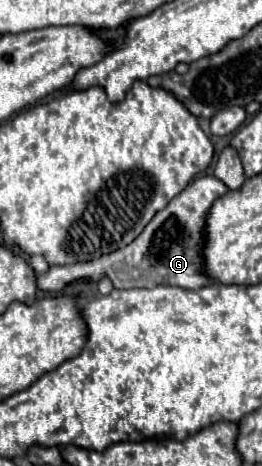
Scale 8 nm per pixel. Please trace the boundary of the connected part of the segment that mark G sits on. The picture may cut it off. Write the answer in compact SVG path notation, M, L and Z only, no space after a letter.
M202 175L194 179L182 193L178 193L166 209L154 215L154 219L144 227L144 231L124 249L106 253L96 261L84 261L76 265L50 267L48 273L38 275L38 289L60 291L66 283L76 279L102 279L110 277L116 289L134 289L136 283L144 287L152 285L176 285L182 289L200 289L212 279L202 273L200 249L204 243L204 219L210 205L228 193L228 187L214 175Z

